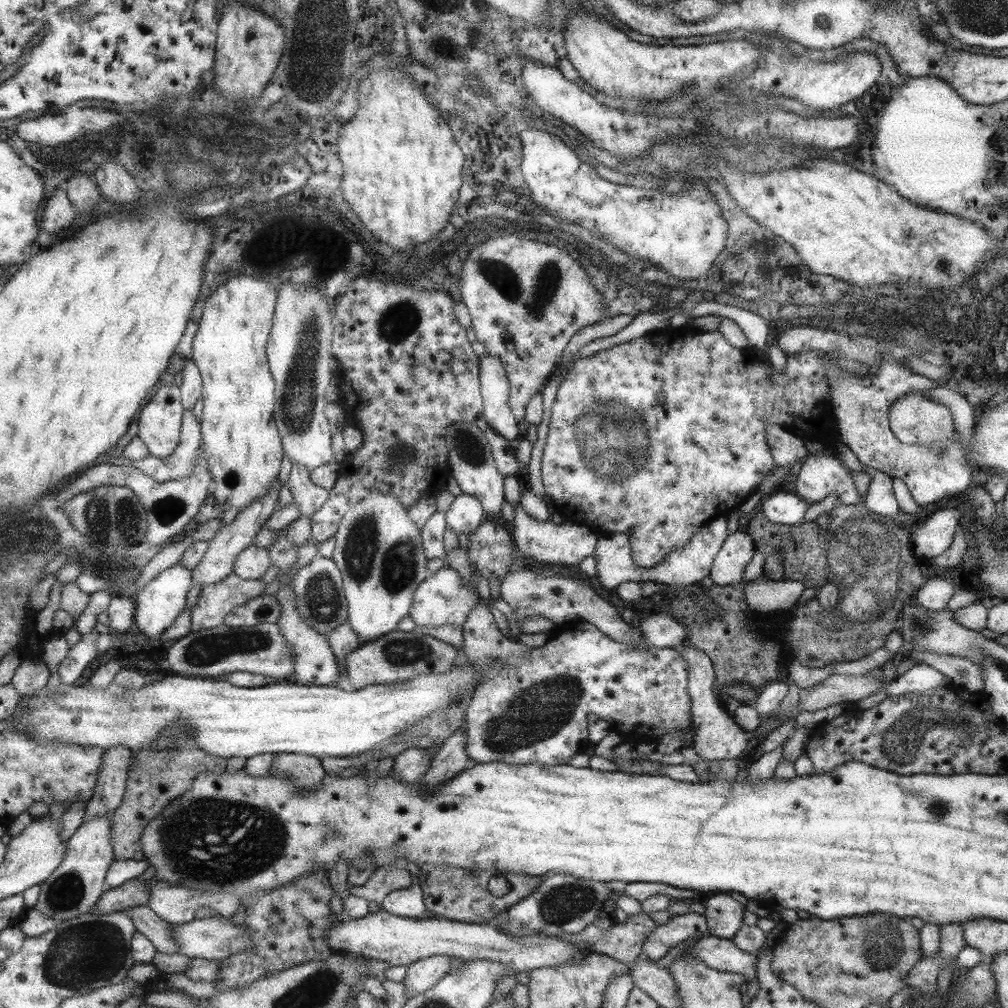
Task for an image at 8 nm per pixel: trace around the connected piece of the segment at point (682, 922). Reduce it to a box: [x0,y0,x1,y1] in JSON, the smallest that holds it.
[642,911,708,960]

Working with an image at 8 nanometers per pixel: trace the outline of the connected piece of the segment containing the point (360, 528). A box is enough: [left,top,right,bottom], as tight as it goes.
[331,493,430,644]

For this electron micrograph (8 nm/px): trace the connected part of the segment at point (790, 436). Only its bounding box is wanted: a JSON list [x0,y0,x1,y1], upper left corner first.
[765,424,810,468]

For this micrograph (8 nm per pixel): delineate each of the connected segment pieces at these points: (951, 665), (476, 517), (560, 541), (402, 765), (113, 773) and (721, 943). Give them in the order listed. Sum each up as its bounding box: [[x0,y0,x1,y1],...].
[[904,650,983,693],[445,493,485,535],[512,503,598,566],[392,747,431,785],[85,745,134,821],[684,935,757,982]]

